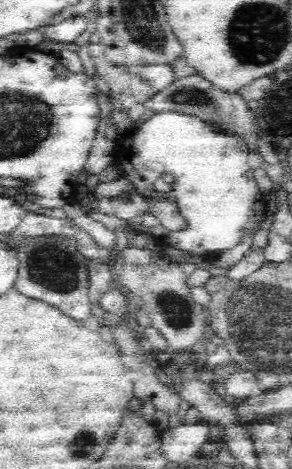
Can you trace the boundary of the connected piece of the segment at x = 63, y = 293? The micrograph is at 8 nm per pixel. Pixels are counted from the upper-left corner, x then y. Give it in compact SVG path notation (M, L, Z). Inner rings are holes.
M68 236L28 237L15 246L17 281L14 288L31 299L54 305L66 316L86 324L92 321L88 290L88 259L80 251L80 243Z

